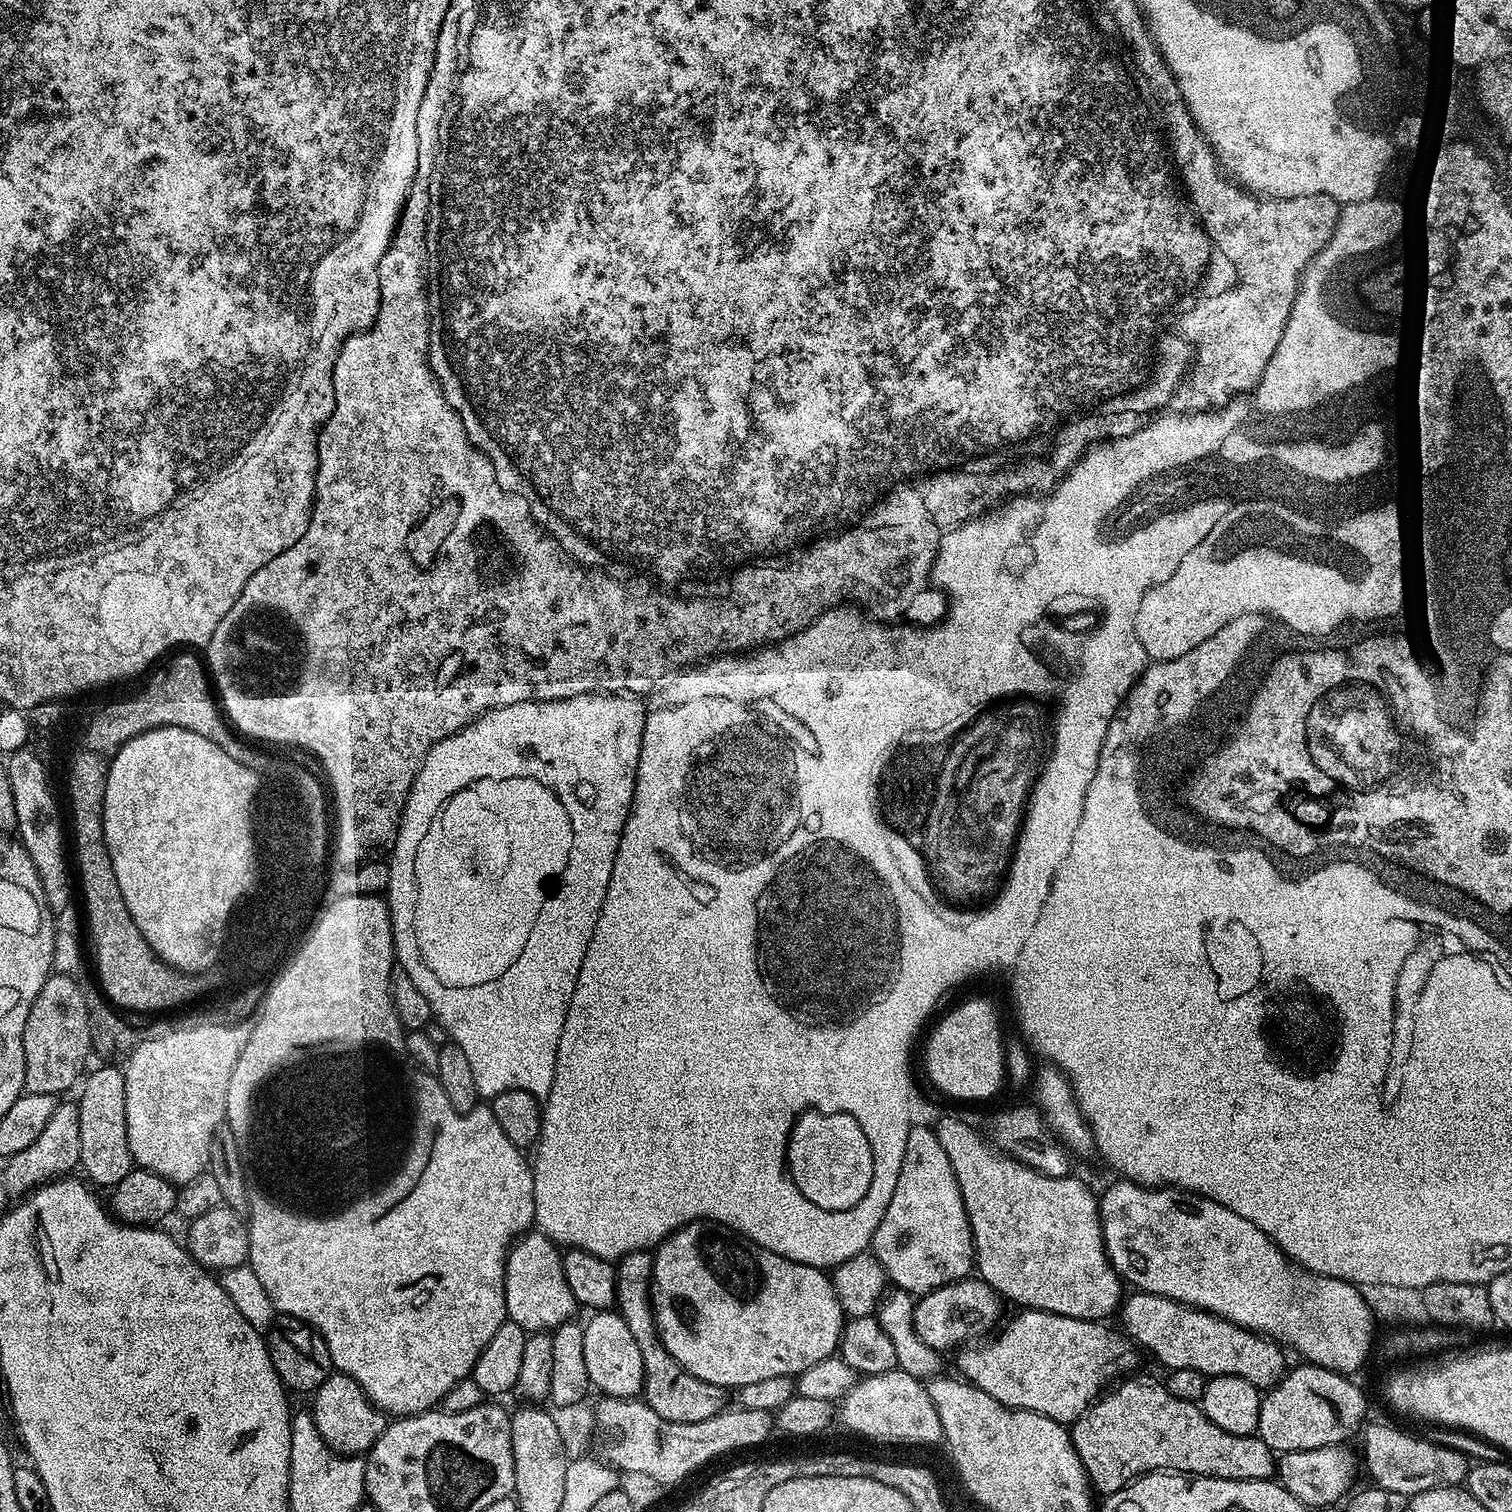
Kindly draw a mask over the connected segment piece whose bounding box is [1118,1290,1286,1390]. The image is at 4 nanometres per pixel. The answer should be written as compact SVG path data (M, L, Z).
M1139 1290L1131 1294L1133 1296L1129 1300L1127 1297L1118 1309L1119 1327L1137 1349L1145 1348L1158 1363L1165 1364L1166 1369L1196 1370L1205 1378L1246 1378L1246 1382L1261 1390L1273 1388L1284 1375L1285 1349L1277 1341L1165 1296Z

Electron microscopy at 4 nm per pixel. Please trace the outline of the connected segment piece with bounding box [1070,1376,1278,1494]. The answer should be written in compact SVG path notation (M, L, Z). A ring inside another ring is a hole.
M1140 1376L1137 1380L1128 1379L1132 1378L1121 1379L1115 1387L1089 1404L1070 1428L1072 1445L1076 1447L1080 1461L1088 1471L1088 1479L1097 1493L1119 1492L1136 1477L1161 1470L1171 1470L1189 1477L1212 1476L1216 1480L1267 1480L1277 1471L1277 1457L1259 1435L1239 1436L1222 1430L1222 1426L1214 1426L1214 1422L1206 1418L1199 1406L1176 1398L1160 1380L1151 1380L1148 1376Z

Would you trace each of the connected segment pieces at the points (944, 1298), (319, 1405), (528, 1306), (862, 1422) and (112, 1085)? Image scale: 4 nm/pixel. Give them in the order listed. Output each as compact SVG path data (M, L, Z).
M979 1278L955 1280L952 1284L935 1288L933 1292L923 1293L916 1300L912 1328L918 1338L926 1342L926 1346L937 1350L952 1347L955 1349L957 1346L987 1337L1001 1319L1000 1304L1002 1305L1001 1297L996 1295L995 1290L986 1281Z
M333 1371L326 1382L316 1389L311 1400L310 1411L313 1422L318 1426L318 1434L322 1434L326 1443L341 1454L371 1452L374 1442L390 1423L389 1417L373 1405L362 1386L358 1386L358 1382L344 1372Z
M529 1230L519 1237L508 1249L508 1260L504 1264L504 1289L506 1290L506 1310L508 1319L522 1326L525 1332L543 1332L569 1323L578 1311L578 1305L570 1286L566 1282L561 1249L556 1241L539 1230Z
M899 1370L877 1376L864 1376L840 1402L838 1414L846 1427L868 1440L885 1440L888 1444L940 1444L944 1438L942 1422L927 1387L910 1374Z
M108 1062L105 1068L96 1068L83 1077L84 1089L78 1097L78 1131L80 1132L82 1154L79 1167L93 1185L115 1186L130 1174L134 1161L130 1142L126 1136L126 1082L123 1071Z

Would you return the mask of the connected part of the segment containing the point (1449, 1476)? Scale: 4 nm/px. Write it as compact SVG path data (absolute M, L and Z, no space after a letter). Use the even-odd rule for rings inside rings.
M1370 1424L1362 1432L1362 1468L1376 1479L1373 1480L1375 1487L1411 1498L1422 1491L1438 1487L1451 1488L1467 1481L1470 1461L1458 1449L1447 1448L1444 1444L1431 1444L1428 1440L1415 1440L1414 1437L1407 1436L1396 1428L1387 1428L1384 1424Z

